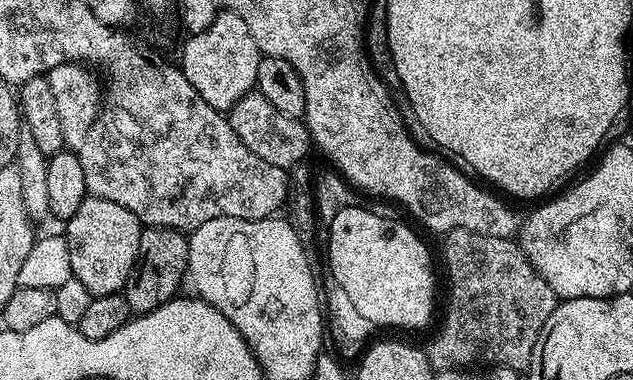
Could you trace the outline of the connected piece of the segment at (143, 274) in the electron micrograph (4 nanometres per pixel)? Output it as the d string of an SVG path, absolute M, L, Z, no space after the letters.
M147 227L141 233L141 245L137 245L137 261L129 269L129 281L125 281L121 294L136 316L147 315L153 309L165 305L180 294L179 282L184 282L189 261L188 236L168 227Z

